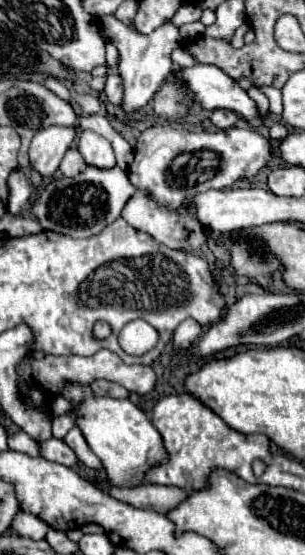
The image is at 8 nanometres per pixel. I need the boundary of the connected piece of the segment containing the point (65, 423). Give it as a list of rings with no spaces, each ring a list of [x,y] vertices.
[[[62,413],[56,419],[52,419],[52,435],[56,439],[64,439],[64,435],[76,425],[76,415],[74,413]]]

